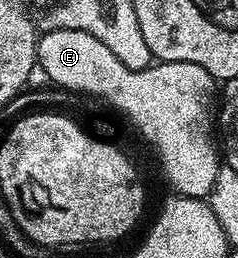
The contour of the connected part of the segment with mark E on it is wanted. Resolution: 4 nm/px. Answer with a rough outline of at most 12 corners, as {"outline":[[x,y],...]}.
{"outline":[[44,30],[56,88],[116,107],[180,196],[221,178],[217,80],[196,63],[129,69],[97,37]]}

